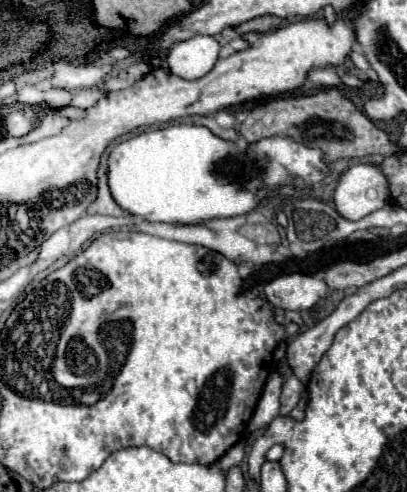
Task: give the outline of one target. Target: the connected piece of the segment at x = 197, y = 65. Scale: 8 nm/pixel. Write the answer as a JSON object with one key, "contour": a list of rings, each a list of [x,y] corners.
{"contour":[[[194,36],[174,44],[166,56],[166,64],[172,74],[184,80],[196,80],[214,68],[218,52],[220,44],[214,36]]]}

